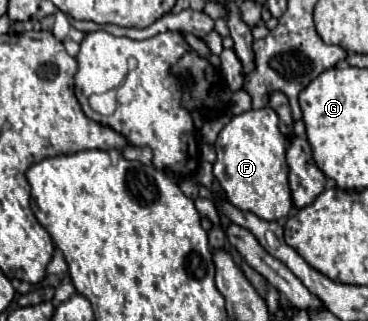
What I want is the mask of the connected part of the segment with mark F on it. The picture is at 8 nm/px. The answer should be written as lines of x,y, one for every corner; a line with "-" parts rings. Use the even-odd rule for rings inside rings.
249,110
231,118
215,142
217,160
213,164
213,174
233,206
253,212
263,220
279,220
289,216
293,200
287,182
283,148
287,148
287,140
279,130
279,118
275,110

